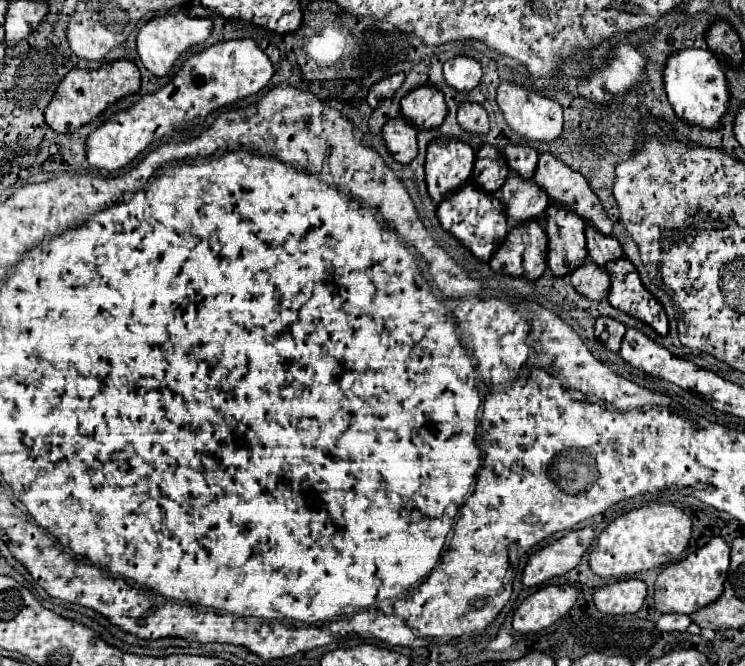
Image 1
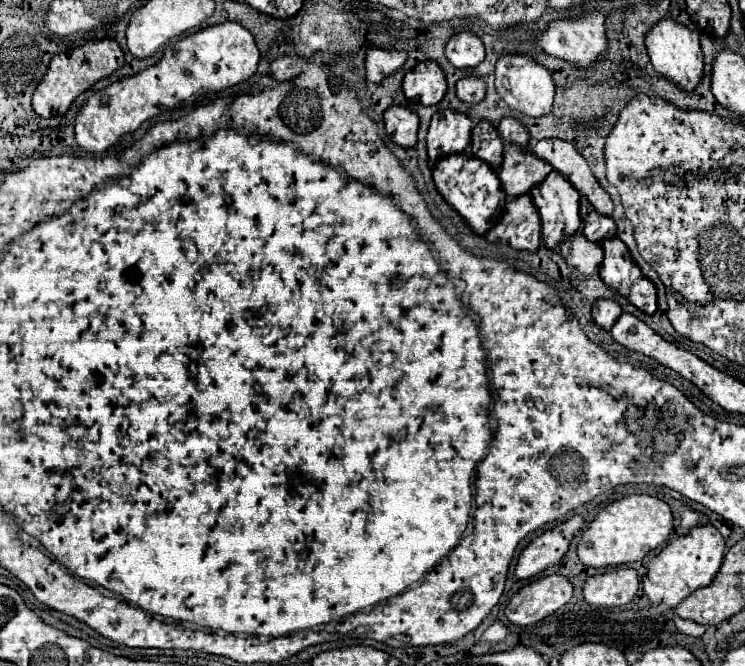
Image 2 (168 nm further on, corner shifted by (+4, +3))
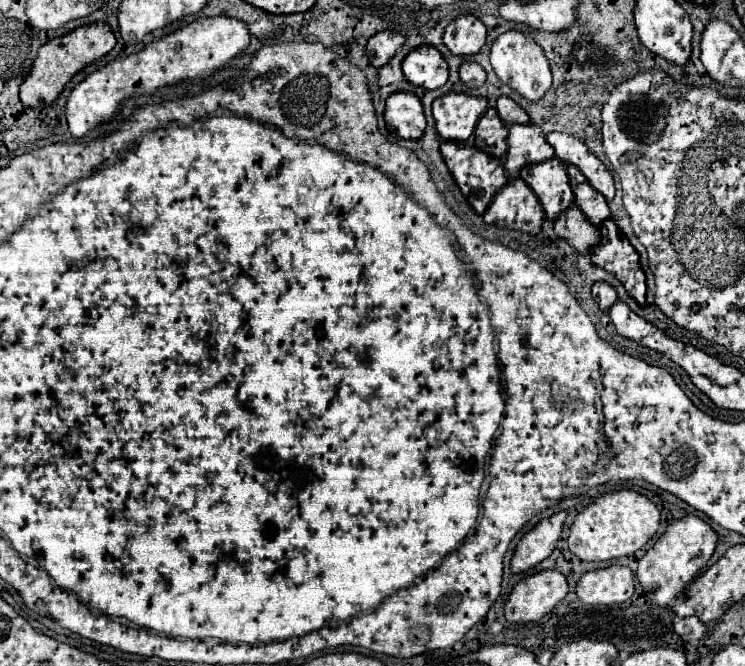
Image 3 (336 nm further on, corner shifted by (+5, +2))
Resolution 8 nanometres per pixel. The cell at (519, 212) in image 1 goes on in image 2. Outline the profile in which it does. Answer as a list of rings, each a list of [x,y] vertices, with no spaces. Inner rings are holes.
[[[509,147],[503,155],[503,163],[499,167],[499,179],[509,197],[519,197],[531,191],[533,185],[541,183],[553,167],[543,163],[543,159],[535,159],[531,149],[519,151],[519,147]]]

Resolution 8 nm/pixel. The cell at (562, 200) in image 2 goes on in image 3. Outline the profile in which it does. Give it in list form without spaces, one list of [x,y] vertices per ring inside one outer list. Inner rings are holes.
[[[550,158],[542,164],[528,164],[520,172],[520,178],[534,190],[548,220],[556,220],[574,204],[568,170],[558,158]]]

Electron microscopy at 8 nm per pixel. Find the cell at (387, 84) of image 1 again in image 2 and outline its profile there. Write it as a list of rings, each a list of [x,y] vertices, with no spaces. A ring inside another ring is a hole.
[[[369,47],[367,49],[367,83],[377,85],[383,77],[397,71],[407,59],[405,51],[393,51],[393,49],[381,49],[381,47]]]

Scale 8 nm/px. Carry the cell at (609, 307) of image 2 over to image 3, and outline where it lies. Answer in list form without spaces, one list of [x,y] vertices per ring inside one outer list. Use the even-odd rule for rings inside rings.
[[[596,282],[596,284],[592,286],[592,296],[594,296],[594,300],[598,302],[598,306],[602,308],[602,312],[610,310],[610,306],[618,302],[616,290],[614,290],[610,284],[606,284],[606,282]]]

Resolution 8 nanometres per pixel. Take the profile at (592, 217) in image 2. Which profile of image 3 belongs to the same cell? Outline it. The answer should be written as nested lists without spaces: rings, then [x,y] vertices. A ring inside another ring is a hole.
[[[568,166],[568,176],[574,192],[574,204],[582,210],[590,224],[602,226],[610,218],[610,210],[604,196],[598,196],[598,192],[594,192],[590,184],[586,184],[586,178],[574,166]]]

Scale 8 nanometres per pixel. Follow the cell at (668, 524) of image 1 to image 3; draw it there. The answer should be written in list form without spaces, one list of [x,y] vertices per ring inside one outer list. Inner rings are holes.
[[[620,490],[598,498],[590,504],[572,524],[568,536],[568,548],[582,560],[608,562],[622,556],[630,556],[644,548],[660,528],[660,510],[654,502],[634,490]]]

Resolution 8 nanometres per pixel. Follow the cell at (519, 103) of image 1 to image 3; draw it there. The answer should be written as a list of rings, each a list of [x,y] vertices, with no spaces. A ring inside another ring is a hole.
[[[510,30],[502,36],[498,36],[492,44],[490,50],[490,64],[496,72],[496,76],[500,78],[502,84],[510,86],[512,90],[516,90],[522,98],[526,98],[528,102],[538,102],[546,96],[548,88],[552,88],[552,74],[550,74],[550,64],[542,52],[542,48],[526,34]]]

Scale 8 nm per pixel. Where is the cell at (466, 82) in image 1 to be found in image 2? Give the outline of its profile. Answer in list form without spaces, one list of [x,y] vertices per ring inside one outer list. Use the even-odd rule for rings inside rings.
[[[461,31],[461,33],[453,35],[447,41],[445,55],[451,61],[451,65],[457,67],[457,69],[475,67],[485,57],[485,45],[483,45],[483,41],[475,33]]]

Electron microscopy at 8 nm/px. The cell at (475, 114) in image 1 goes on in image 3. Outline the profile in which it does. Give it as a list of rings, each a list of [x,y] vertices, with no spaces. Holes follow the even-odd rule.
[[[464,62],[460,66],[460,80],[468,88],[480,88],[486,82],[486,72],[476,62]]]

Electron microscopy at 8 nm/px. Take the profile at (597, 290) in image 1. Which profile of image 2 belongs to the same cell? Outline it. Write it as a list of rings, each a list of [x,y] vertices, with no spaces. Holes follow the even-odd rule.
[[[581,231],[571,235],[571,239],[565,239],[559,247],[563,259],[579,269],[583,275],[593,275],[599,271],[599,265],[603,261],[603,249],[599,247],[599,243],[587,241]]]

